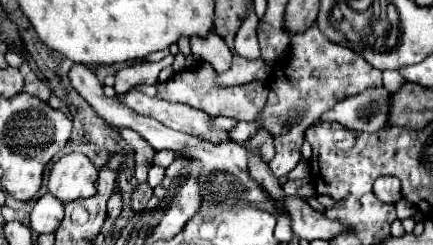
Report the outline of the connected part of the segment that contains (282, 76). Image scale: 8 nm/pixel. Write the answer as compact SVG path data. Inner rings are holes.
M316 25L306 33L290 39L288 57L278 63L270 75L268 99L260 111L260 127L274 135L276 155L268 163L278 179L286 177L302 159L300 147L304 143L304 131L320 121L322 113L332 109L340 99L356 95L370 87L382 85L382 71L374 69L364 57L348 47L328 41Z

